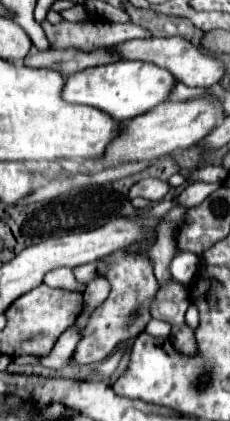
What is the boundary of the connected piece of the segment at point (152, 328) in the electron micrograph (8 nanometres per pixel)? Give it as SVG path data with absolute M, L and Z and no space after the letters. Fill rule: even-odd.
M152 318L146 326L145 331L148 332L151 336L154 337L169 337L171 333L171 324L163 321Z

